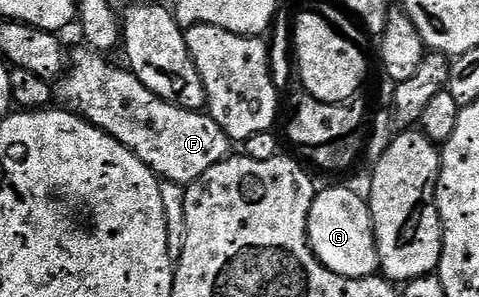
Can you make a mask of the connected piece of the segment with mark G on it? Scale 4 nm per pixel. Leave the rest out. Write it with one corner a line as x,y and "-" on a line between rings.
341,185
322,188
313,198
309,216
309,246
328,269
335,271
335,275
351,279
374,276
379,269
379,255
368,200

